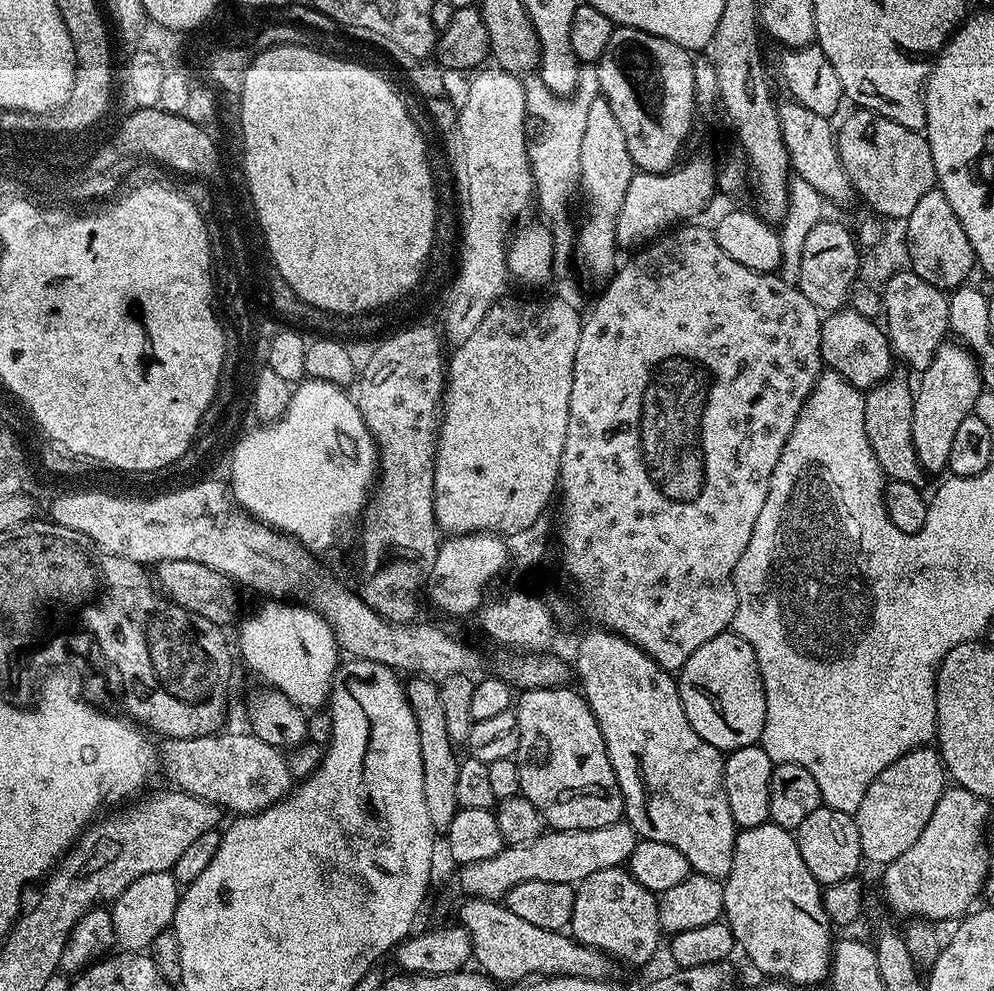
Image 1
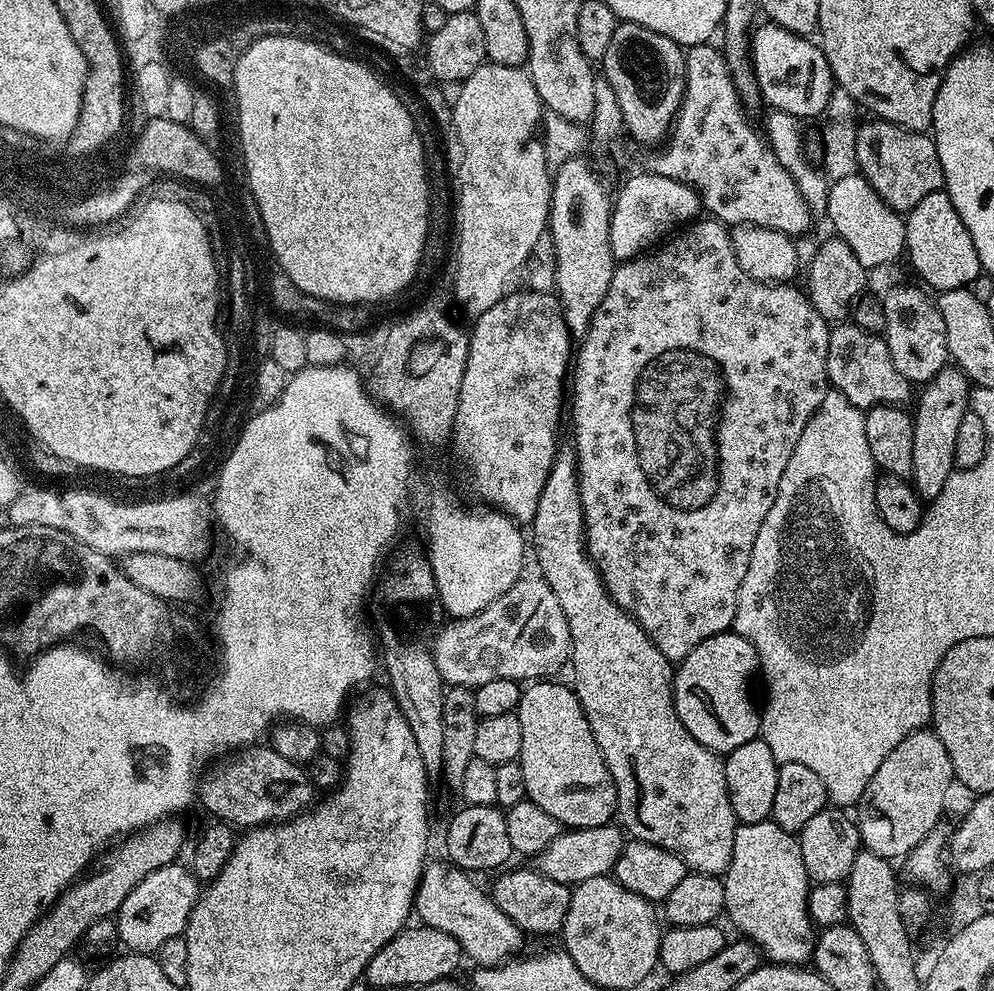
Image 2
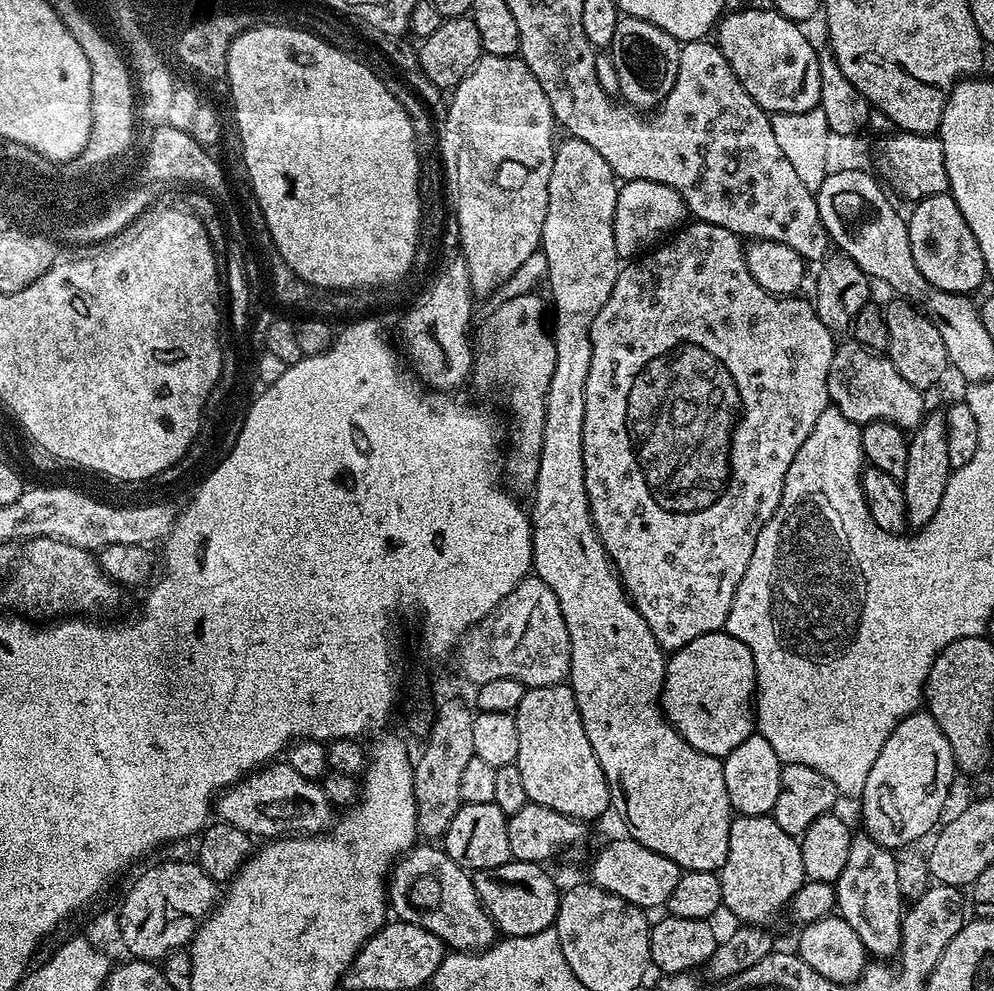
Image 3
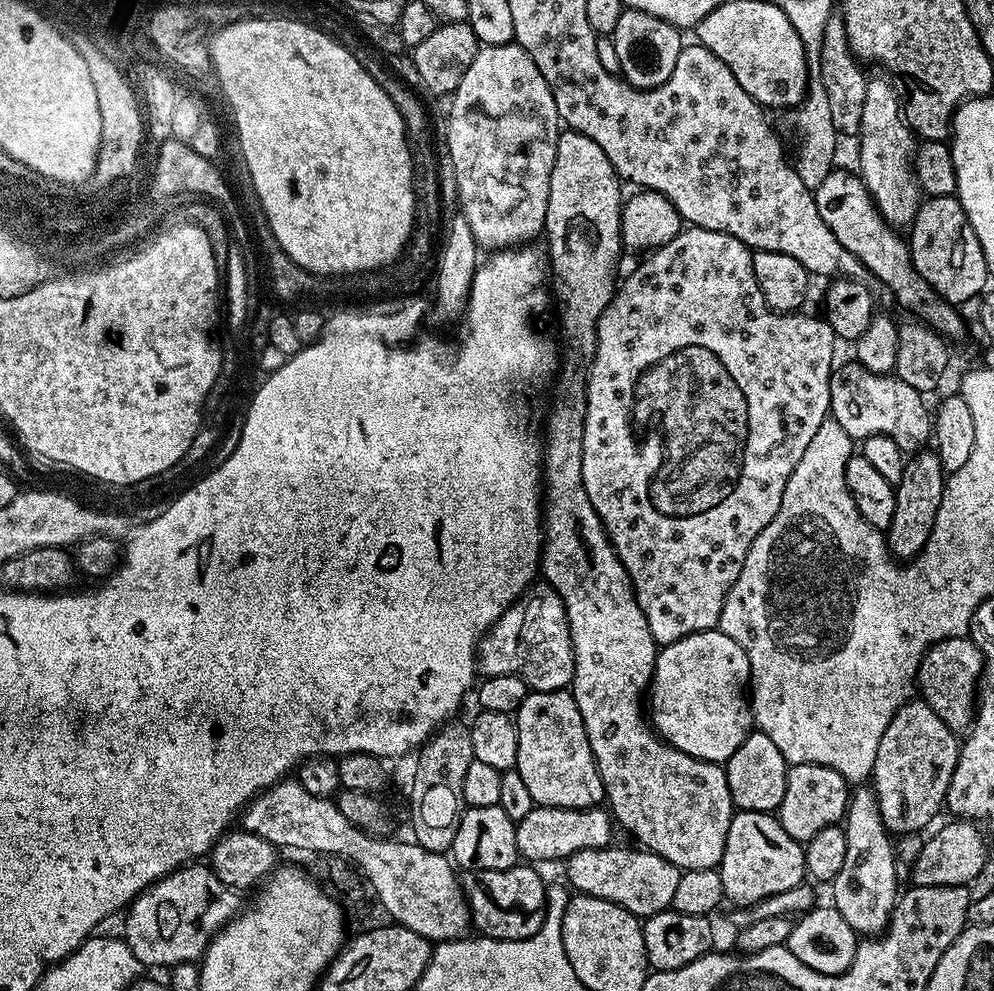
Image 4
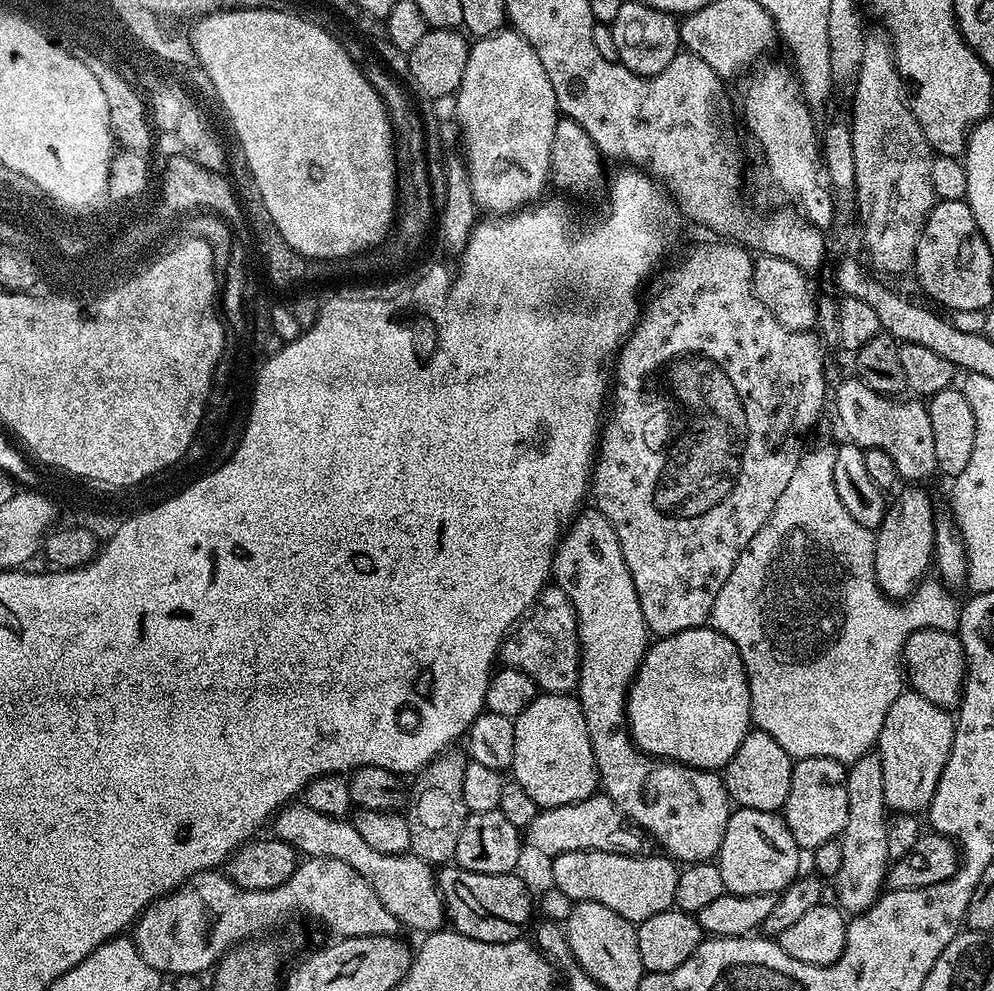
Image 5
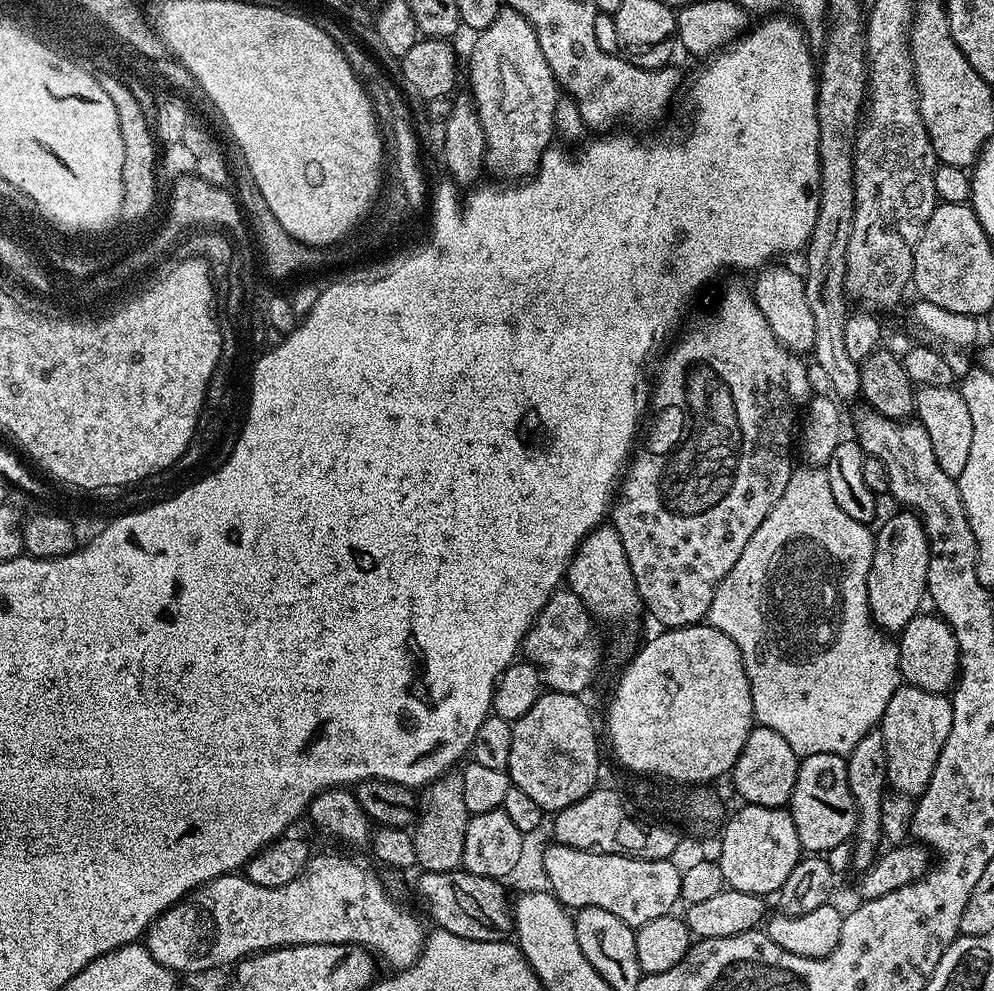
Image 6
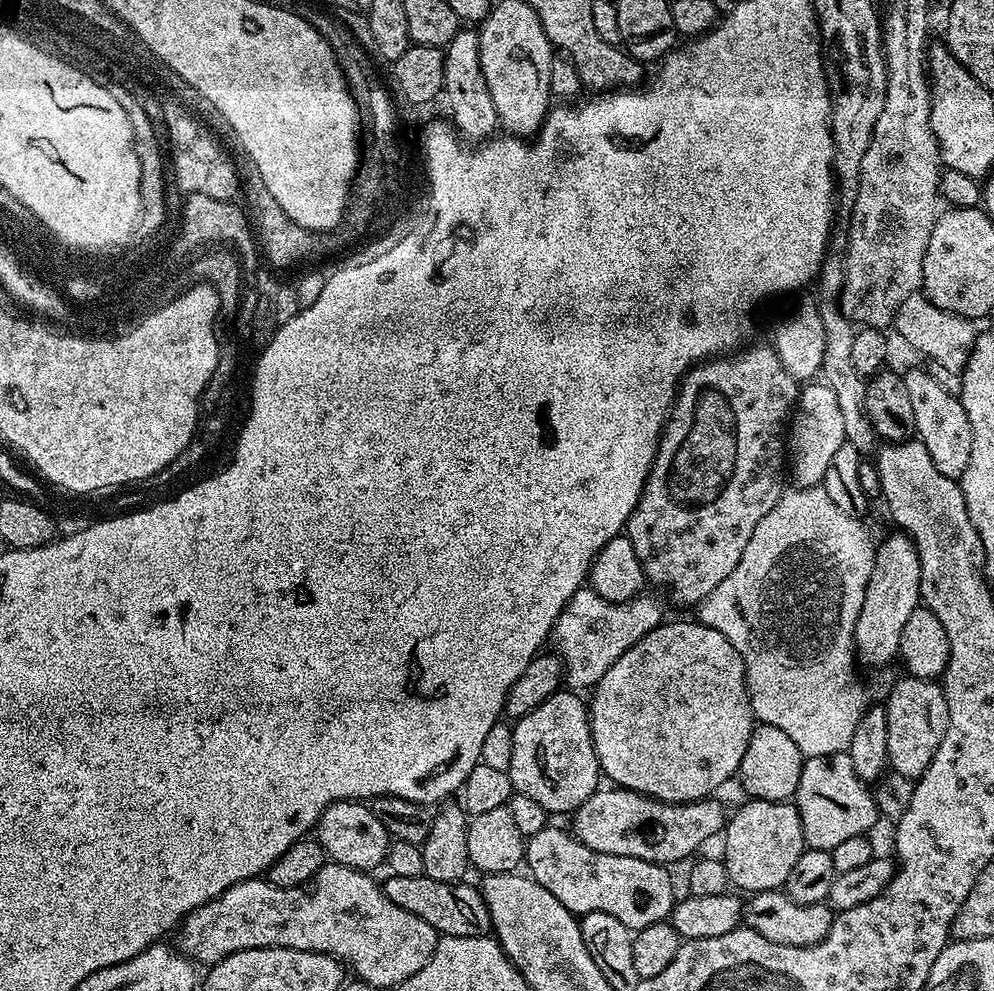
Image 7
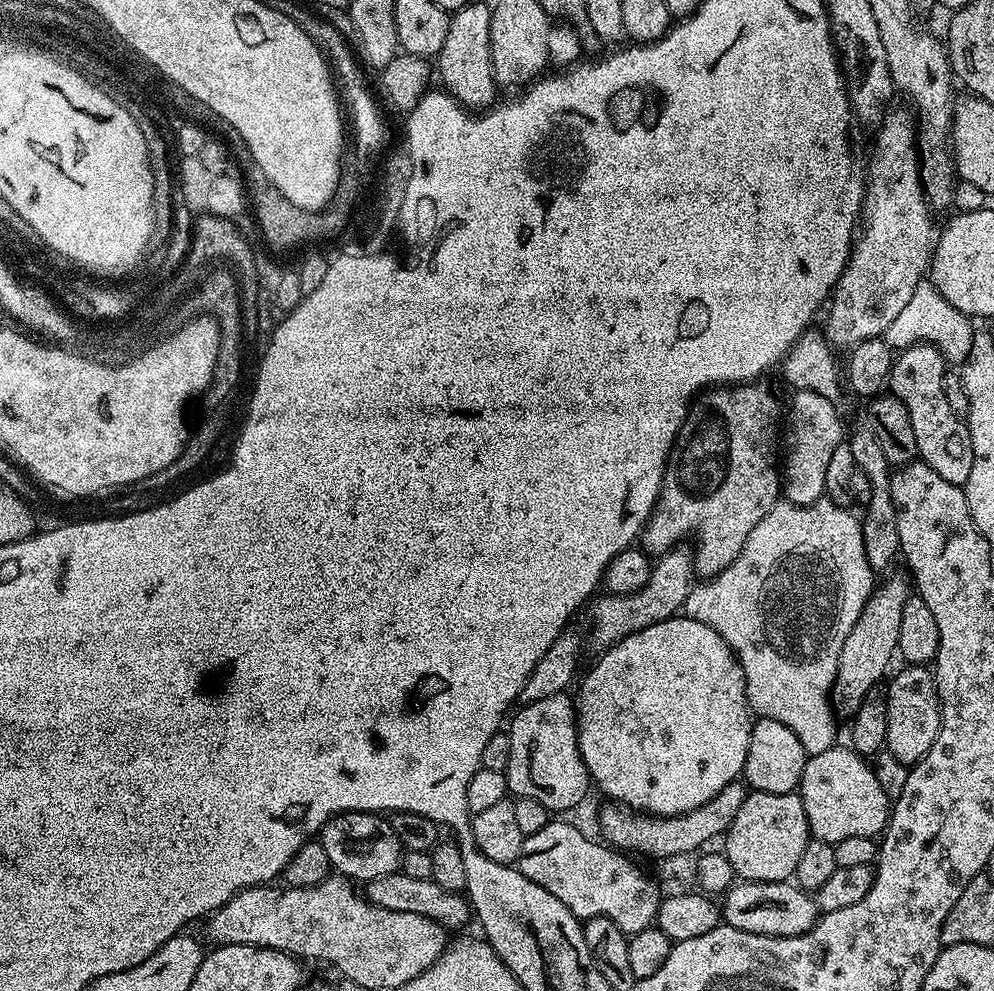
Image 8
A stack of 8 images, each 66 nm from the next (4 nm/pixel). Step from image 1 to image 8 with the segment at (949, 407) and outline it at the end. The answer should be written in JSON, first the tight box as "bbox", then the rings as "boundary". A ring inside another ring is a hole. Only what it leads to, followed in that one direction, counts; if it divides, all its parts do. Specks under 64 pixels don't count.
{"bbox":[834,576,910,718],"boundary":[[[892,576],[881,588],[879,585],[868,597],[858,622],[854,622],[854,630],[846,634],[846,642],[842,642],[842,654],[838,658],[834,685],[834,708],[841,717],[851,718],[855,715],[869,692],[879,685],[876,683],[885,679],[884,671],[891,666],[892,656],[894,660],[897,655],[902,610],[910,595],[909,581],[905,577],[904,580],[900,576]]]}

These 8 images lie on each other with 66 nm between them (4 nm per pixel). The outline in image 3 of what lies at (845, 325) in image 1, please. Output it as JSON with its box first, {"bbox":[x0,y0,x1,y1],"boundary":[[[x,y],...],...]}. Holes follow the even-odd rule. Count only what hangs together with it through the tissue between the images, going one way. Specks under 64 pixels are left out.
{"bbox":[828,342,926,430],"boundary":[[[855,342],[837,343],[836,353],[830,362],[828,399],[850,422],[858,425],[885,420],[905,430],[915,430],[926,415],[925,393],[910,386],[887,355],[872,352]]]}

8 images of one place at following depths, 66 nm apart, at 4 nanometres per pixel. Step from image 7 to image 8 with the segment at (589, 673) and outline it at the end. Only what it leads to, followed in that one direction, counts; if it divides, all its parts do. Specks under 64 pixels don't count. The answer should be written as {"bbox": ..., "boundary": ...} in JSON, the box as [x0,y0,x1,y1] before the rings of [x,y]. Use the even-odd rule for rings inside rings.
{"bbox":[591,546,696,649],"boundary":[[[677,546],[659,557],[652,567],[651,578],[641,590],[634,590],[625,596],[597,595],[591,601],[594,643],[600,644],[601,649],[611,648],[622,638],[638,630],[644,630],[646,626],[657,625],[658,622],[668,620],[669,617],[677,615],[683,609],[683,604],[694,586],[696,576],[693,553],[683,548]]]}

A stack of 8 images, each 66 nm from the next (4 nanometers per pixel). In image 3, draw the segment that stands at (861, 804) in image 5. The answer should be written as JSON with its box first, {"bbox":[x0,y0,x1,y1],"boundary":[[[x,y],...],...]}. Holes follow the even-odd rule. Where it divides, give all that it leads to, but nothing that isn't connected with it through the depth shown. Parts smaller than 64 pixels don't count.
{"bbox":[835,834,906,958],"boundary":[[[867,834],[853,835],[850,842],[850,855],[846,858],[846,867],[842,869],[842,874],[838,874],[835,882],[836,890],[836,912],[846,922],[850,922],[854,934],[862,938],[862,946],[867,950],[872,958],[892,958],[899,953],[902,942],[902,922],[906,911],[906,901],[902,894],[898,892],[896,857],[893,849],[884,848]]]}

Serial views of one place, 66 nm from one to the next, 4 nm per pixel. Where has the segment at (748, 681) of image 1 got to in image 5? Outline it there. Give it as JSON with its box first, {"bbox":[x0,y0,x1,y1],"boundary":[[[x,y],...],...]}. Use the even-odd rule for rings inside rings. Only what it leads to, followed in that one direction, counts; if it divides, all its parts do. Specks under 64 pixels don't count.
{"bbox":[627,626,753,769],"boundary":[[[711,626],[687,628],[657,639],[644,653],[644,661],[628,690],[627,710],[628,731],[641,752],[688,764],[691,768],[723,769],[753,727],[752,699],[742,658],[734,642]]]}

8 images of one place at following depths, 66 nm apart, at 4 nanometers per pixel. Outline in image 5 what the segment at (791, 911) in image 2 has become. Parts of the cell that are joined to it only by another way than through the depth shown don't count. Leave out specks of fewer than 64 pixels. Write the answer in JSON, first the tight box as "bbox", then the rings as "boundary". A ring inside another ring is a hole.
{"bbox":[718,807,802,895],"boundary":[[[737,807],[726,822],[726,838],[722,838],[718,863],[724,887],[731,895],[779,894],[801,871],[800,856],[802,850],[794,842],[783,815]]]}

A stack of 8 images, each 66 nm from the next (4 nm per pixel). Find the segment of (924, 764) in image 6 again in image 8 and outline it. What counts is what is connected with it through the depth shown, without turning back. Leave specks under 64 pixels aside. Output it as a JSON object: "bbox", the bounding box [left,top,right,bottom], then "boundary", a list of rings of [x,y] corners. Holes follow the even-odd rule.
{"bbox":[886,666,940,766],"boundary":[[[904,666],[904,669],[887,681],[886,695],[888,697],[888,743],[887,751],[892,752],[895,758],[907,766],[917,764],[934,746],[940,729],[940,699],[936,693],[936,677],[927,667]]]}

